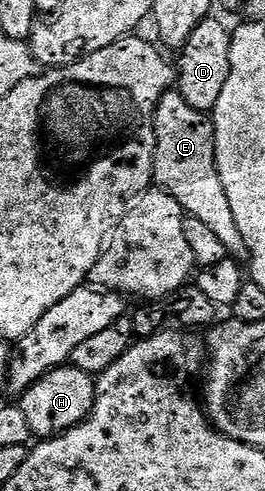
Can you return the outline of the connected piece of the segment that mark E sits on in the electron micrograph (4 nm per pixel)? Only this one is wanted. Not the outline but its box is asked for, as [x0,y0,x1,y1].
[153,91,249,258]

